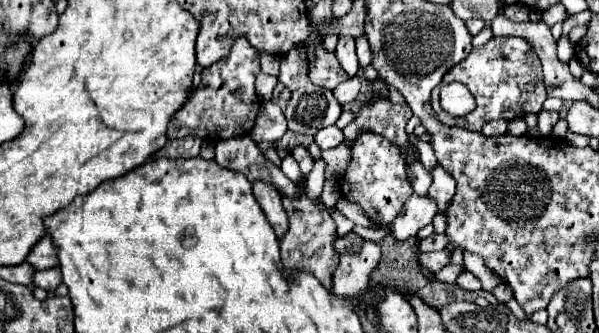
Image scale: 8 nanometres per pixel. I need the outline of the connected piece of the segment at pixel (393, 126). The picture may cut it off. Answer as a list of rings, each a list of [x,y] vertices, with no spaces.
[[[390,87],[390,97],[388,99],[378,99],[374,105],[368,105],[360,111],[356,117],[356,123],[362,131],[376,131],[388,137],[394,145],[400,145],[408,157],[412,157],[410,149],[410,139],[406,135],[406,123],[412,117],[412,111],[408,109],[404,97]]]

